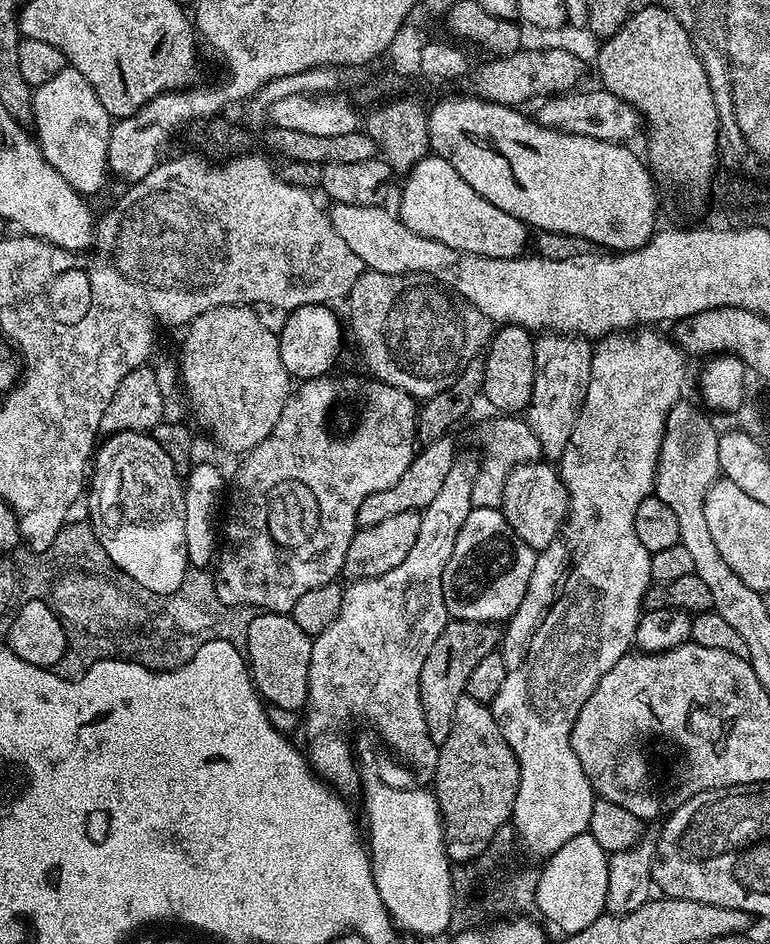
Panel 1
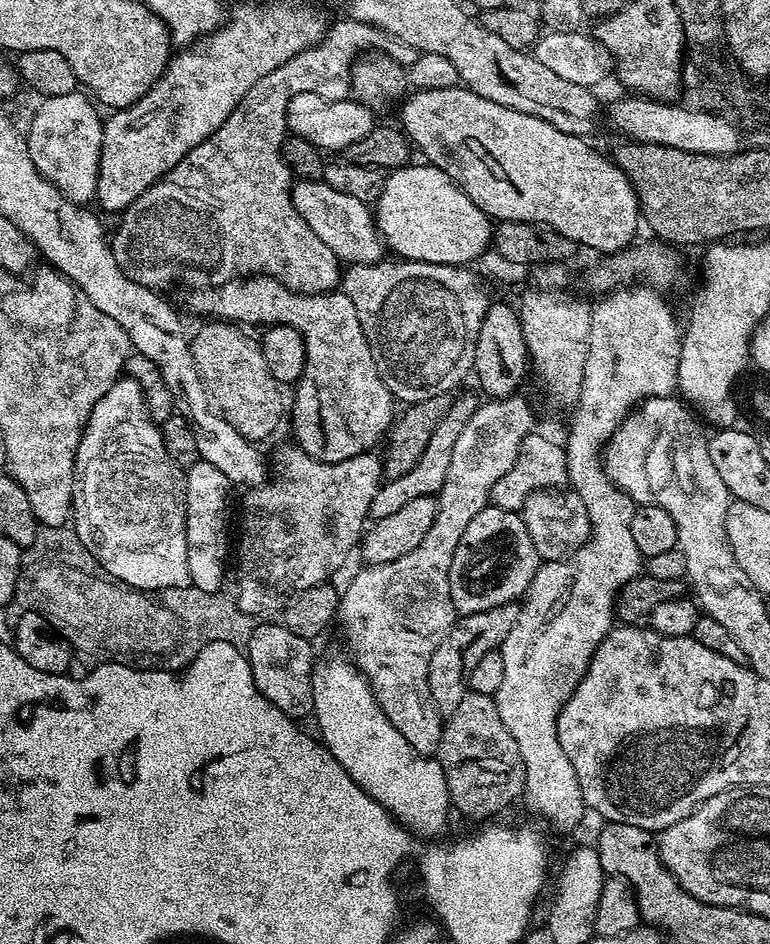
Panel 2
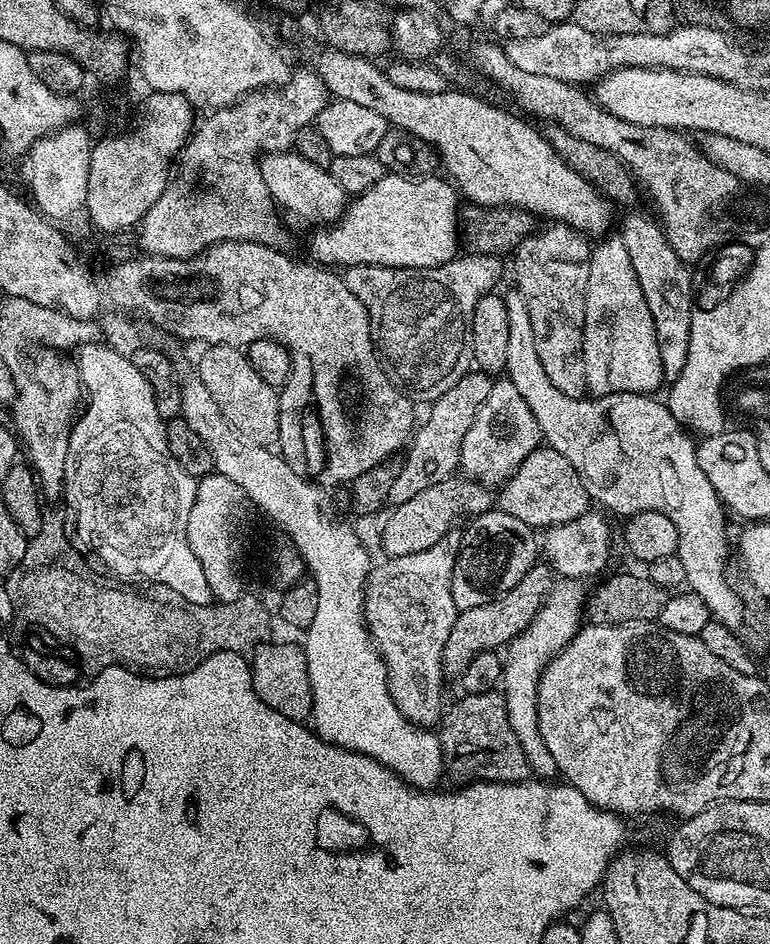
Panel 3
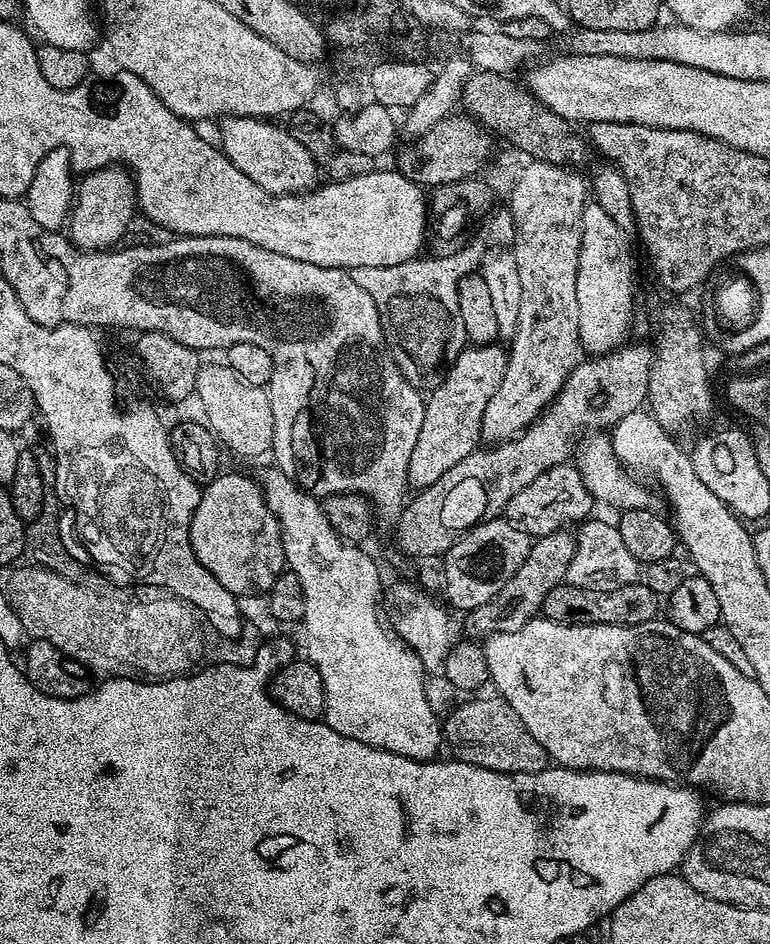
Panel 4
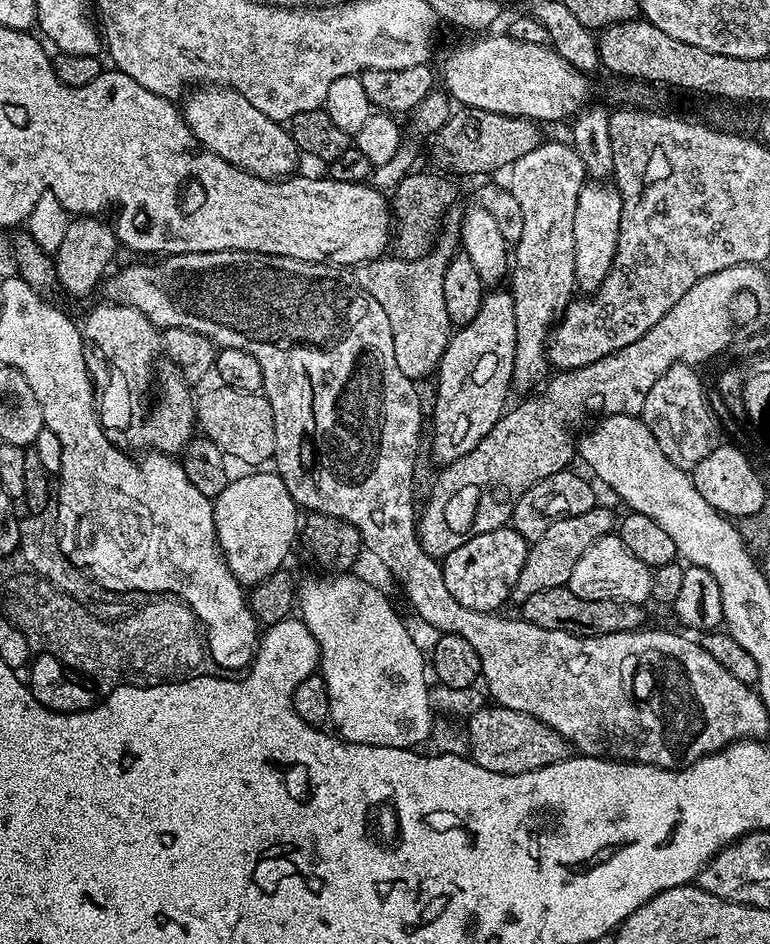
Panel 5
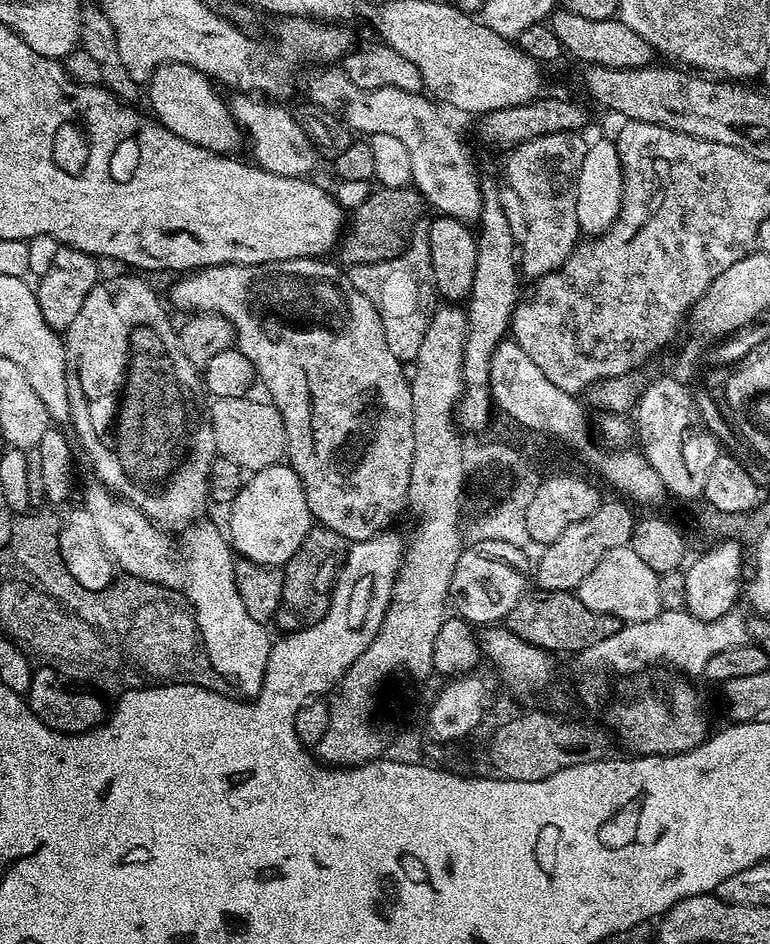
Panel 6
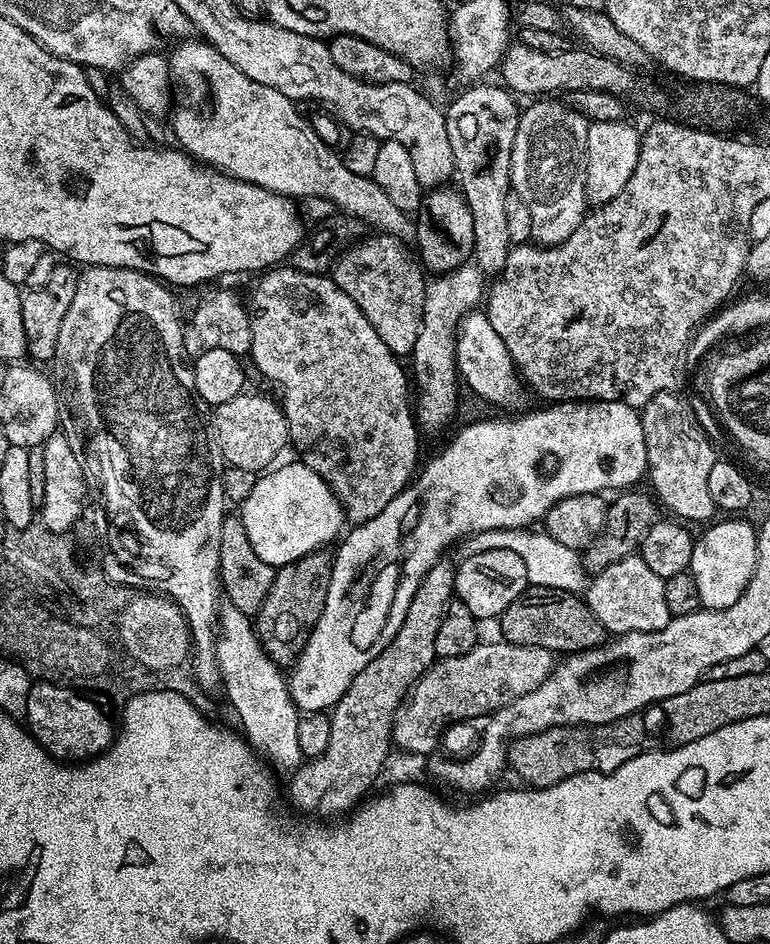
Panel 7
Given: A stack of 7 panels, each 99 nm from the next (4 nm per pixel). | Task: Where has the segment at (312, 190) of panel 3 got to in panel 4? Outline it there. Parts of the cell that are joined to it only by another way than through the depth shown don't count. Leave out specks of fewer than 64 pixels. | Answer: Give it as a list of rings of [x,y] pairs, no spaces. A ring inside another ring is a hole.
[[[225,116],[219,121],[219,147],[224,157],[250,182],[258,182],[262,190],[275,196],[294,196],[301,192],[311,192],[317,187],[318,165],[310,158],[310,153],[288,133],[287,127],[255,116]]]

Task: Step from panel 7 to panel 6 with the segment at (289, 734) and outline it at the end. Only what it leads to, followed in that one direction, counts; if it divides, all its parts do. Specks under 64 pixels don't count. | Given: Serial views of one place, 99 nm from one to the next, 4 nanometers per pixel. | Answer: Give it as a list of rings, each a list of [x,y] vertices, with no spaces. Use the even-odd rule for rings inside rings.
[[[103,486],[95,487],[85,487],[83,492],[88,496],[92,520],[96,520],[96,528],[100,528],[104,544],[108,544],[108,548],[120,556],[119,571],[133,580],[145,580],[181,592],[192,605],[192,611],[199,610],[201,613],[196,621],[200,628],[200,638],[208,641],[208,649],[216,668],[229,676],[226,685],[236,687],[235,691],[241,697],[259,696],[274,640],[268,637],[264,629],[267,627],[261,621],[246,614],[246,605],[238,595],[238,586],[234,582],[234,549],[221,525],[219,528],[211,524],[208,518],[201,518],[179,533],[180,545],[175,548],[168,537],[171,535],[153,524],[152,519],[142,510],[117,498]]]

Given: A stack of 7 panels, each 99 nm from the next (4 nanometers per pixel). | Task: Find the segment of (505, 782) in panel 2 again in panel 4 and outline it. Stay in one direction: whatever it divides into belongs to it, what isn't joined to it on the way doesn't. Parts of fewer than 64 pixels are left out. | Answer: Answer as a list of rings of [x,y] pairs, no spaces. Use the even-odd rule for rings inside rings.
[[[491,695],[465,699],[468,700],[465,704],[458,705],[448,717],[443,717],[442,740],[452,751],[449,753],[457,760],[495,772],[541,772],[549,767],[546,750],[542,750],[530,735],[530,730],[522,726],[522,718],[518,718],[518,714],[514,714],[511,706],[499,695]]]

